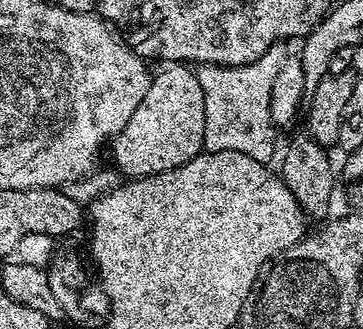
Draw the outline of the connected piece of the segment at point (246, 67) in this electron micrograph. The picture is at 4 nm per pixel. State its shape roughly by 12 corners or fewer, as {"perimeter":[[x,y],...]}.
{"perimeter":[[283,43],[237,68],[196,72],[204,147],[261,162],[276,152],[270,90]]}

